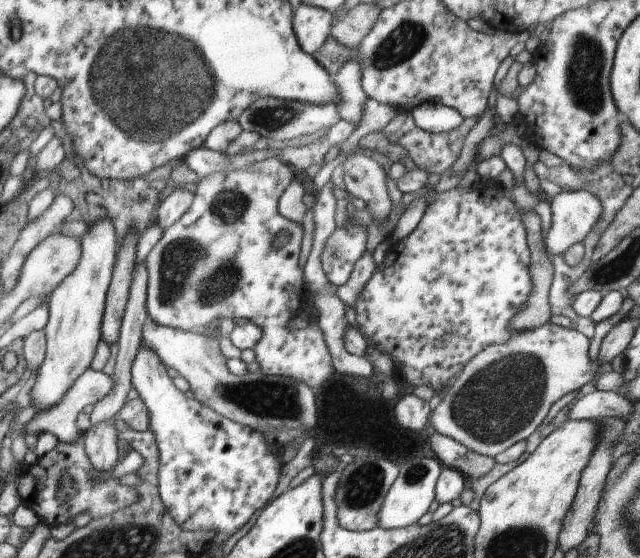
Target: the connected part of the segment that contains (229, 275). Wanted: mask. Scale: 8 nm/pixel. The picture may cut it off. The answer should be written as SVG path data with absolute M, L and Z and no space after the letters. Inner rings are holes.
M266 159L255 163L247 169L235 169L232 171L220 171L205 177L201 177L196 186L196 192L193 193L193 201L190 208L168 228L163 230L160 240L154 245L150 254L146 257L147 271L149 277L147 280L147 299L146 308L147 316L152 318L157 325L174 327L183 331L196 330L202 326L209 326L212 321L220 318L248 318L256 323L262 330L262 338L253 348L255 352L255 360L258 361L262 368L262 372L266 374L282 375L284 377L292 377L304 381L311 388L318 388L326 383L330 378L335 368L332 366L332 359L325 343L324 335L321 328L317 324L311 324L308 327L299 329L291 329L291 318L301 309L302 295L306 289L304 271L298 266L300 260L300 245L302 244L303 229L302 225L296 224L284 216L278 210L278 201L280 195L286 190L286 187L292 182L295 177L294 170L286 163L278 159Z

